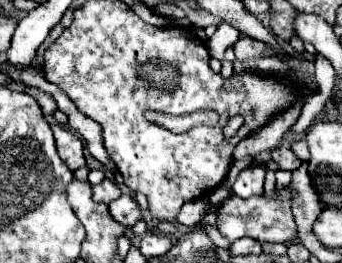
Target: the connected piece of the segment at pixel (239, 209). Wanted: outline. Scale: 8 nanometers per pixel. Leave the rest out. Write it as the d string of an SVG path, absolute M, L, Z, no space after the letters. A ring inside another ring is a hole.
M284 188L282 196L274 194L272 200L268 200L266 196L256 196L256 198L248 198L248 200L232 196L216 210L216 228L230 244L244 236L250 236L258 242L290 242L290 240L294 240L296 224L294 224L292 212L290 212L288 188Z

